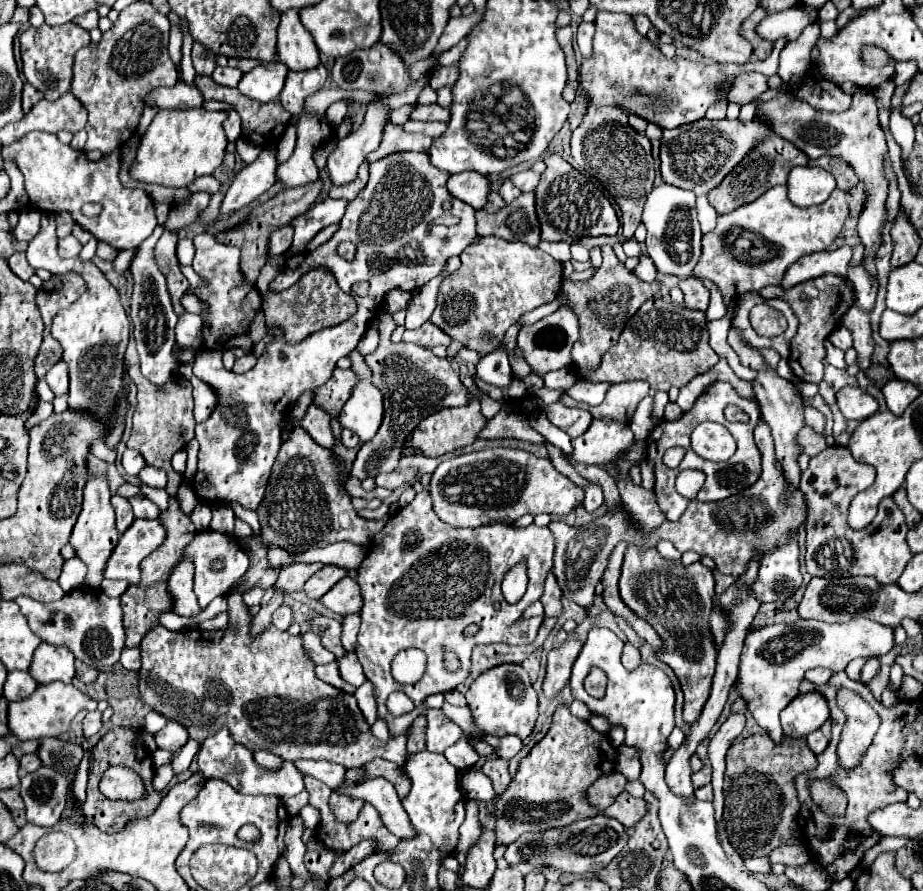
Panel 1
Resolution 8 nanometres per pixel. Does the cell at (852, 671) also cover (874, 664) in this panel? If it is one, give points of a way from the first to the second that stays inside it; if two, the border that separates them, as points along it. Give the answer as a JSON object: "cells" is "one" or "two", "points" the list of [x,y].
{"cells":"two","points":[[863,684],[863,682],[861,682],[860,679],[861,670],[864,667],[864,665],[869,661],[869,658]]}

